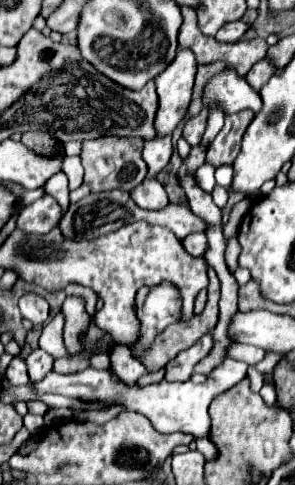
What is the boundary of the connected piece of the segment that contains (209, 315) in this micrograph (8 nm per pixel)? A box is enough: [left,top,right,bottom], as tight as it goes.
[142,270,220,372]

